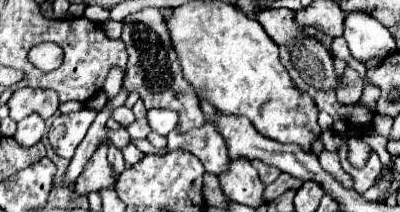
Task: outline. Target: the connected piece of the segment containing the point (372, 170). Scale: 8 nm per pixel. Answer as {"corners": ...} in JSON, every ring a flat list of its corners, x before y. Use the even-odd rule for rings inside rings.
{"corners":[[372,151,365,168,349,170,349,174,353,174,353,180,355,180,355,190,357,192,365,192,367,188,371,188,375,178,377,178,377,174,379,174,379,170,381,170,381,161,378,154]]}

